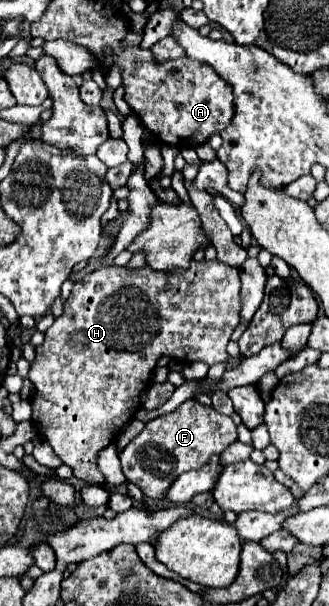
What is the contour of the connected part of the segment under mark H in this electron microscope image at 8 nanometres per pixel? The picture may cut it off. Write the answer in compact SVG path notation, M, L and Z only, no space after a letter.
M192 259L190 267L188 269L174 269L174 271L156 271L152 267L142 267L142 269L130 269L130 267L100 267L98 271L86 275L82 281L74 283L72 287L72 293L70 297L66 299L64 303L64 313L52 323L52 327L44 333L44 343L36 349L36 361L32 363L30 367L30 381L34 383L36 387L36 395L32 397L32 421L38 429L38 433L52 445L54 453L74 469L74 477L82 479L82 481L88 481L88 483L94 483L94 485L100 485L104 483L104 477L102 473L98 471L96 467L96 457L98 457L98 451L104 449L108 443L112 443L120 431L134 419L136 411L140 409L140 395L150 387L152 383L152 371L158 363L160 357L168 355L180 363L194 363L194 361L204 361L206 365L216 365L216 363L222 363L226 365L228 369L234 369L242 363L242 355L238 357L232 357L228 351L226 351L226 345L230 341L230 335L232 331L236 329L238 325L238 313L240 313L240 273L238 269L214 259L214 261L208 261L208 259L202 259L202 261L196 261Z

